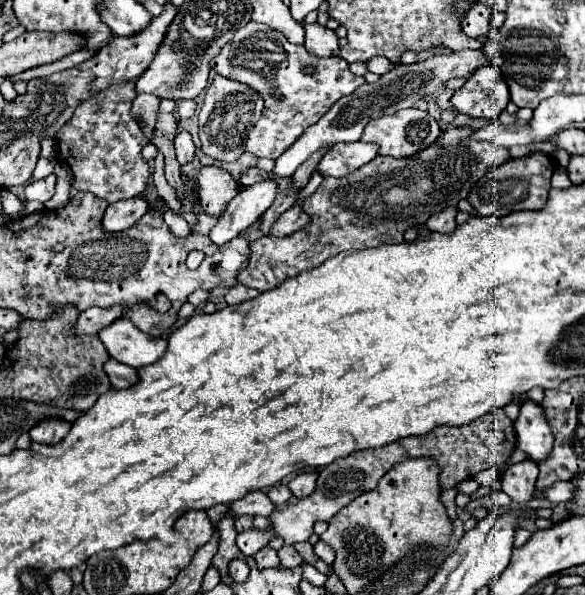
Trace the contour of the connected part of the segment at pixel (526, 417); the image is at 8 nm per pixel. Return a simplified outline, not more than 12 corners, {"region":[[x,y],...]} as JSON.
{"region":[[523,400],[517,446],[535,462],[549,456],[553,430],[541,404]]}

